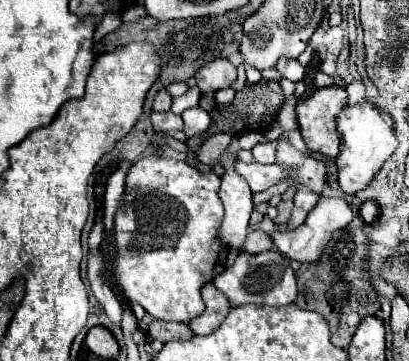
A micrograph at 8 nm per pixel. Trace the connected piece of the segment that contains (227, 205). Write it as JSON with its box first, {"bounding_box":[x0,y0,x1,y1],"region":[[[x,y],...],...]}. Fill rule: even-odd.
{"bounding_box":[220,132,262,248],"region":[[[244,132],[240,136],[234,136],[230,146],[226,148],[226,152],[220,156],[220,164],[224,168],[224,174],[222,174],[222,186],[220,186],[220,200],[224,204],[224,222],[220,226],[220,240],[232,248],[242,248],[242,242],[246,240],[246,234],[248,234],[248,220],[250,220],[250,212],[252,212],[252,192],[246,184],[246,180],[234,170],[234,164],[236,164],[236,158],[238,158],[238,152],[240,150],[252,150],[258,142],[260,142],[262,134],[260,132]]]}

